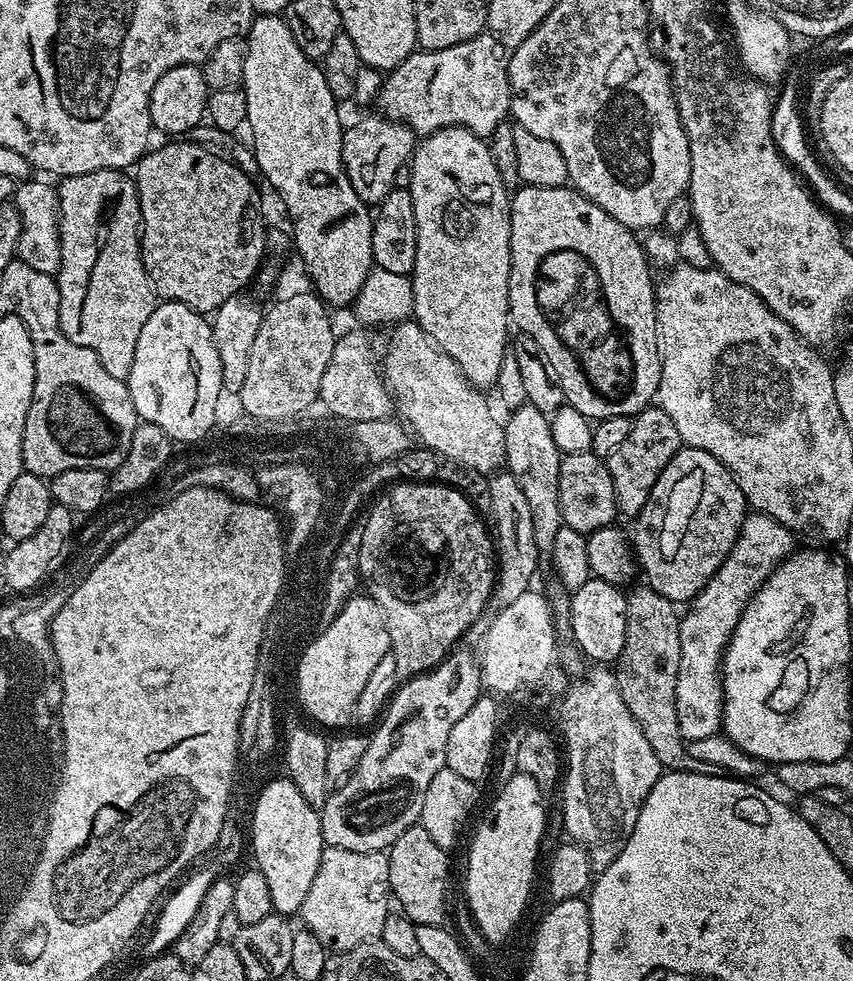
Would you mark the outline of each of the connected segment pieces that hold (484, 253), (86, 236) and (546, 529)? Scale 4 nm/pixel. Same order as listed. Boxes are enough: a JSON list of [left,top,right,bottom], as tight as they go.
[[412,128,510,390],[55,168,158,381],[504,403,563,554]]

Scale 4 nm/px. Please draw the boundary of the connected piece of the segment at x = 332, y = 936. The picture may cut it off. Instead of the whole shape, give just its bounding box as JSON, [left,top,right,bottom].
[298,847,390,954]

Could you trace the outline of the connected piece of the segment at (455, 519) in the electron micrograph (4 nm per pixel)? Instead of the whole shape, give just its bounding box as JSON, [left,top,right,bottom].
[360,482,496,681]

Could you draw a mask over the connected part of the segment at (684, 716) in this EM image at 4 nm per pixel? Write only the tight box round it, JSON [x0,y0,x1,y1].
[676,511,794,741]

